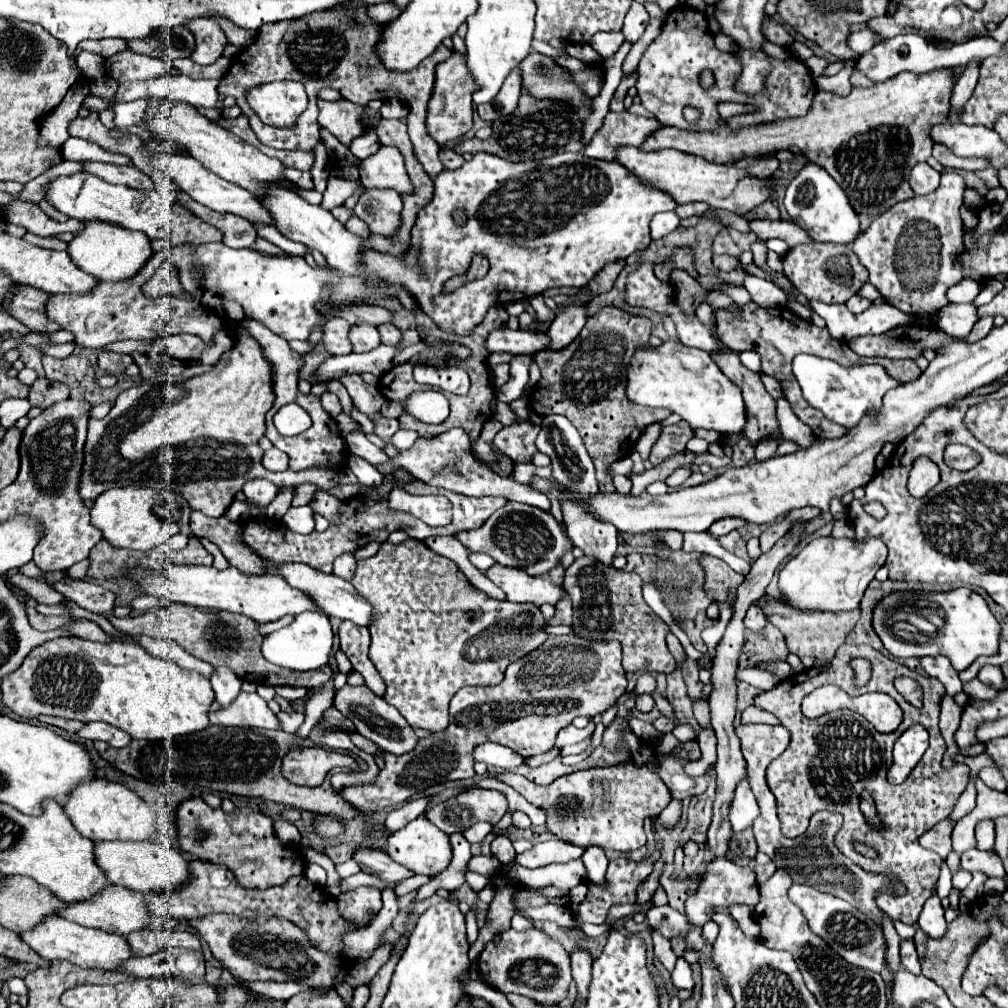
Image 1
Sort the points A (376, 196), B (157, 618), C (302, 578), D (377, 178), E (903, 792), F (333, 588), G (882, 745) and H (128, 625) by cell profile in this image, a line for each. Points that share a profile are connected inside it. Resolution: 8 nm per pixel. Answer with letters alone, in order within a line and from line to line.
A
B H
C F
D
E G

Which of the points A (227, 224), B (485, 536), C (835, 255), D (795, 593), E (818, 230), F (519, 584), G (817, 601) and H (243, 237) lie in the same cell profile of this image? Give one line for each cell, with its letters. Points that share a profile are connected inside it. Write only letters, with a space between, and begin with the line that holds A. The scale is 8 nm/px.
A H
B
C
D G
E
F

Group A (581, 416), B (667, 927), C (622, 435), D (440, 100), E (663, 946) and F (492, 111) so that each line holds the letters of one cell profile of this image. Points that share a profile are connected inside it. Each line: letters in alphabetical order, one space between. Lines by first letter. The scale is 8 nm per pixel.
A C
B
D
E
F

